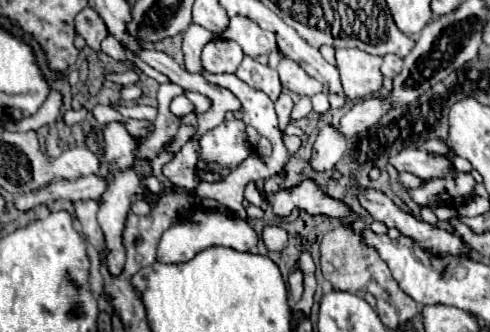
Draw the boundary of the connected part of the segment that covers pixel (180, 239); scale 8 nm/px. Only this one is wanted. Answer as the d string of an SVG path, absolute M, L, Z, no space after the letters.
M196 207L192 215L180 223L174 223L168 231L164 231L158 245L158 261L160 263L184 263L190 261L196 253L220 245L236 251L250 251L258 243L258 233L248 225L248 221L240 219L228 211L208 211L204 207Z

